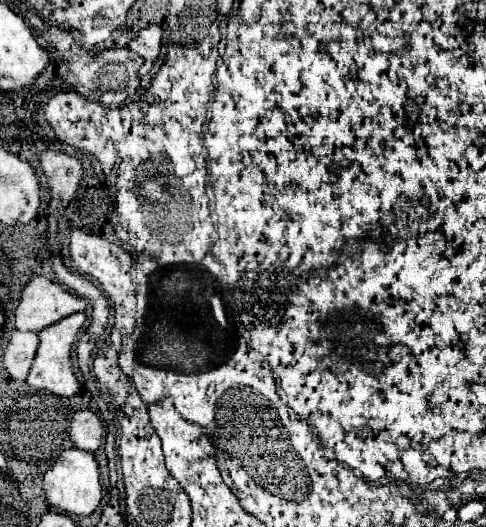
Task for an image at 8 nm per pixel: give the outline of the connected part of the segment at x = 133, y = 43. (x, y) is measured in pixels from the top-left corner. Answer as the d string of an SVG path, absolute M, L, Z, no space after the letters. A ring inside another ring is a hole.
M147 25L145 29L139 31L137 37L133 37L127 43L127 49L135 51L137 55L141 55L145 59L145 65L141 67L141 75L147 73L153 67L153 61L159 57L159 47L161 47L161 27L159 25Z

